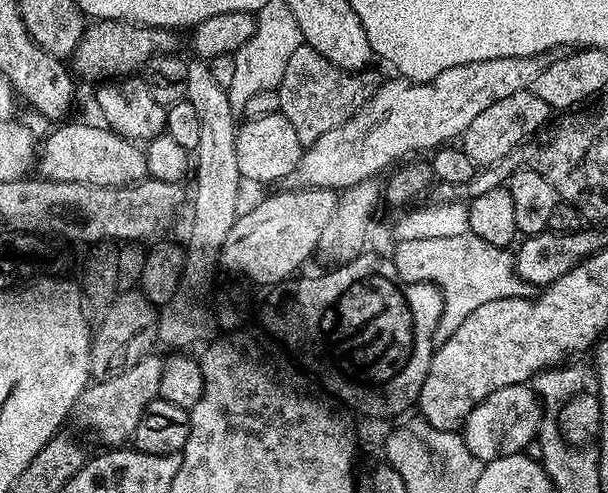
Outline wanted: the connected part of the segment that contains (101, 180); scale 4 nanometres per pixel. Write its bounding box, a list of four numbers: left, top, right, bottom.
[37,124,146,186]

